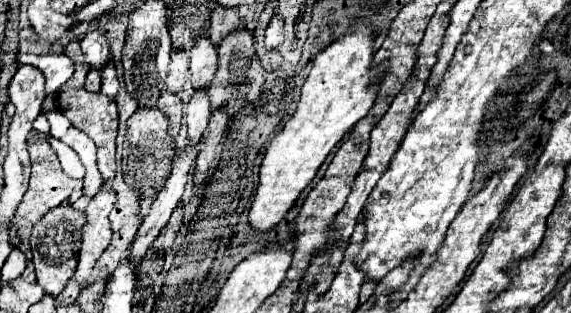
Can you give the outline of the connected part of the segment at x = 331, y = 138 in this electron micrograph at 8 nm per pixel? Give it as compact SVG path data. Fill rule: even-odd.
M354 19L354 25L352 25L350 33L346 33L342 39L334 41L332 45L328 45L324 51L318 53L318 57L314 61L314 67L312 67L308 79L302 87L302 97L300 97L300 103L298 103L294 115L274 135L274 139L270 141L270 145L266 149L266 155L262 159L260 183L258 183L256 197L254 197L254 201L250 205L250 211L248 211L248 223L250 223L252 231L268 233L286 217L286 213L292 209L292 205L296 203L300 193L312 183L312 179L316 177L320 165L330 155L330 151L356 125L356 121L364 119L366 113L372 109L374 99L376 99L376 87L380 83L380 71L386 71L384 63L382 65L374 63L372 45L374 45L374 39L370 35L366 19Z

